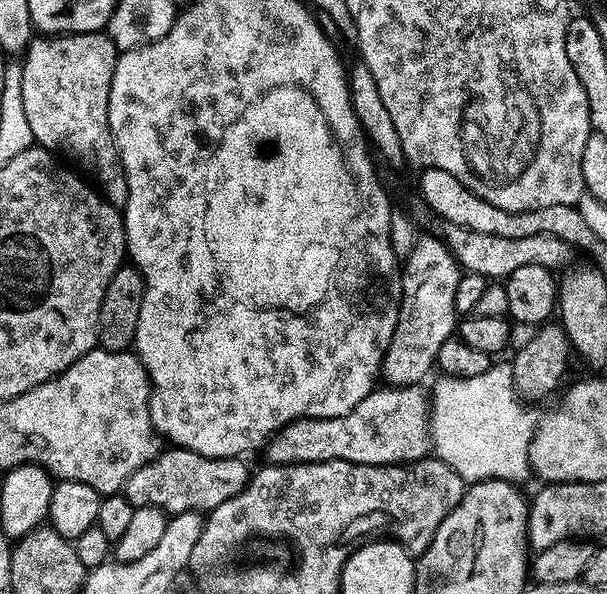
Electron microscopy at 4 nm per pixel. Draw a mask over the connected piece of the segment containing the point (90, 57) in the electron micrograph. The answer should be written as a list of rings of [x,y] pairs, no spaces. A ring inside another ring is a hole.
[[[103,32],[36,37],[21,58],[23,68],[21,100],[25,104],[25,117],[29,120],[32,139],[38,145],[50,150],[52,154],[62,156],[68,163],[76,162],[71,164],[78,167],[98,187],[103,197],[107,199],[107,203],[110,206],[122,208],[129,196],[129,184],[125,180],[125,172],[119,159],[119,149],[115,146],[111,135],[107,111],[116,57],[117,51],[114,44]]]

